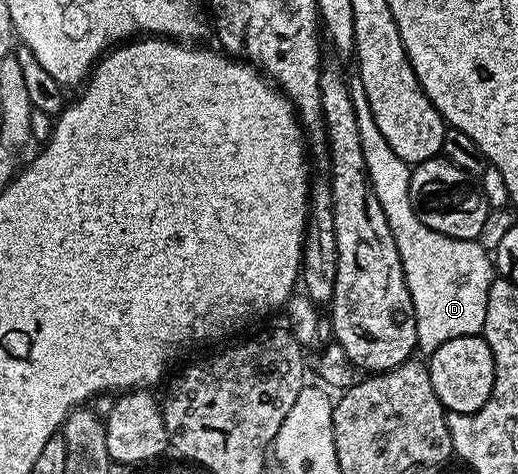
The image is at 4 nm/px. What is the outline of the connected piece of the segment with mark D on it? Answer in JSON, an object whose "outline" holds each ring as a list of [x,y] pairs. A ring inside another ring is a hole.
{"outline":[[[355,76],[348,81],[347,87],[357,112],[357,128],[361,132],[361,152],[365,152],[367,174],[377,200],[381,200],[381,209],[385,211],[393,240],[397,240],[397,252],[401,256],[415,309],[418,349],[430,352],[445,340],[453,340],[457,336],[482,335],[489,288],[497,278],[492,255],[478,240],[450,238],[421,224],[409,200],[411,166],[401,160],[401,156],[389,148],[389,140],[381,136],[381,128],[377,128],[377,120],[373,120],[373,112],[365,96],[365,84],[361,84]]]}

